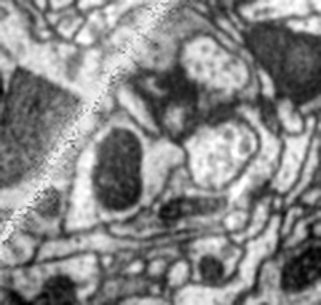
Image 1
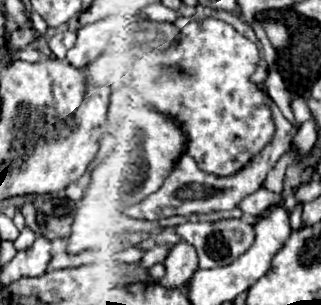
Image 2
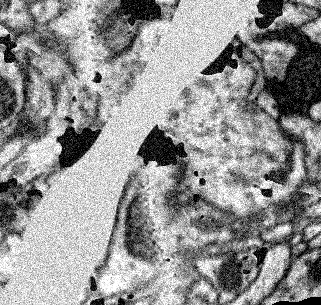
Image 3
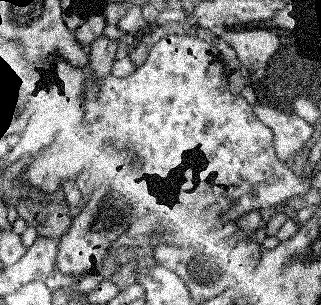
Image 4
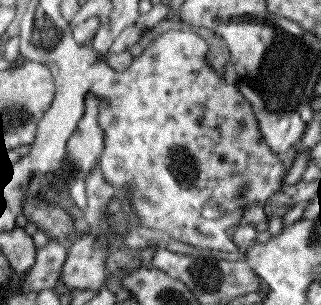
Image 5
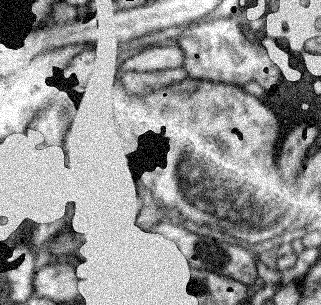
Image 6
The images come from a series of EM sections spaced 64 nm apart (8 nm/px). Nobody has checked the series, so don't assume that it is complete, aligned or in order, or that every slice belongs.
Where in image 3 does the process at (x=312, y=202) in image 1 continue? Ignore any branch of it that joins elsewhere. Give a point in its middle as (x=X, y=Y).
(x=312, y=231)

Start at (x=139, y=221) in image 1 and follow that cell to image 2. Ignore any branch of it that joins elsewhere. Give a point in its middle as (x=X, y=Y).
(x=188, y=191)

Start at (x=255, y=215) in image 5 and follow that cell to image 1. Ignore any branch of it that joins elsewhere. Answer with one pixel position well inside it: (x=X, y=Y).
(x=237, y=221)

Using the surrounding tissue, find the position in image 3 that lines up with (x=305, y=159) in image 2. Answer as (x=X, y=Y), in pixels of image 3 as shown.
(x=309, y=185)

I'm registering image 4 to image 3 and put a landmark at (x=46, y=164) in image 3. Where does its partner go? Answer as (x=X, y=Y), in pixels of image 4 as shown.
(x=69, y=169)

